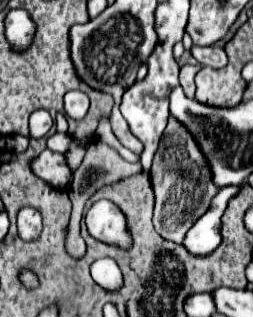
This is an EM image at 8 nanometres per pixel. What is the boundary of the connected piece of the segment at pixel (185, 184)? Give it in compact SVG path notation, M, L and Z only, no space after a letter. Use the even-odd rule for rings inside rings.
M176 118L168 120L168 128L164 130L164 136L160 140L160 148L154 156L154 164L150 170L152 188L156 194L156 208L154 208L154 228L156 232L170 240L170 242L182 242L184 234L194 226L194 222L208 210L210 202L206 196L216 196L218 186L212 182L212 170L208 166L208 160L204 158L198 142L176 122ZM194 194L206 194L206 196L194 196Z

